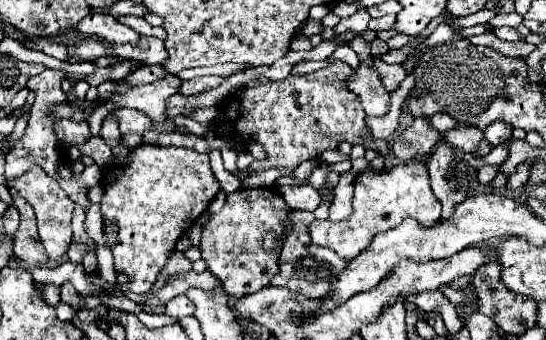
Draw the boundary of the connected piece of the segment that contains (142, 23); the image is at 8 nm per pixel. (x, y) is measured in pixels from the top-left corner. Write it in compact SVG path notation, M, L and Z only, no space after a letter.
M122 16L122 18L118 18L118 22L120 24L124 24L124 26L132 26L138 34L152 34L152 36L158 36L158 38L162 38L162 40L166 40L166 30L164 28L156 28L156 26L150 26L144 18L140 18L140 16Z

